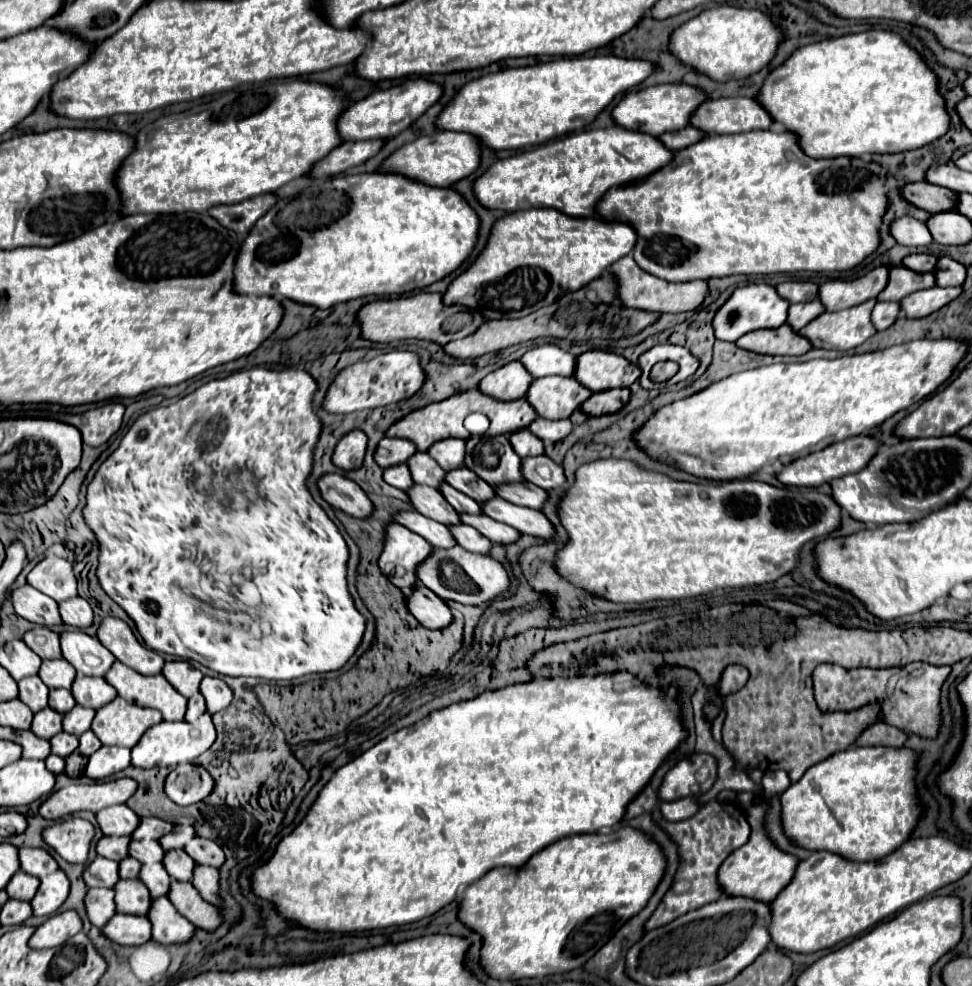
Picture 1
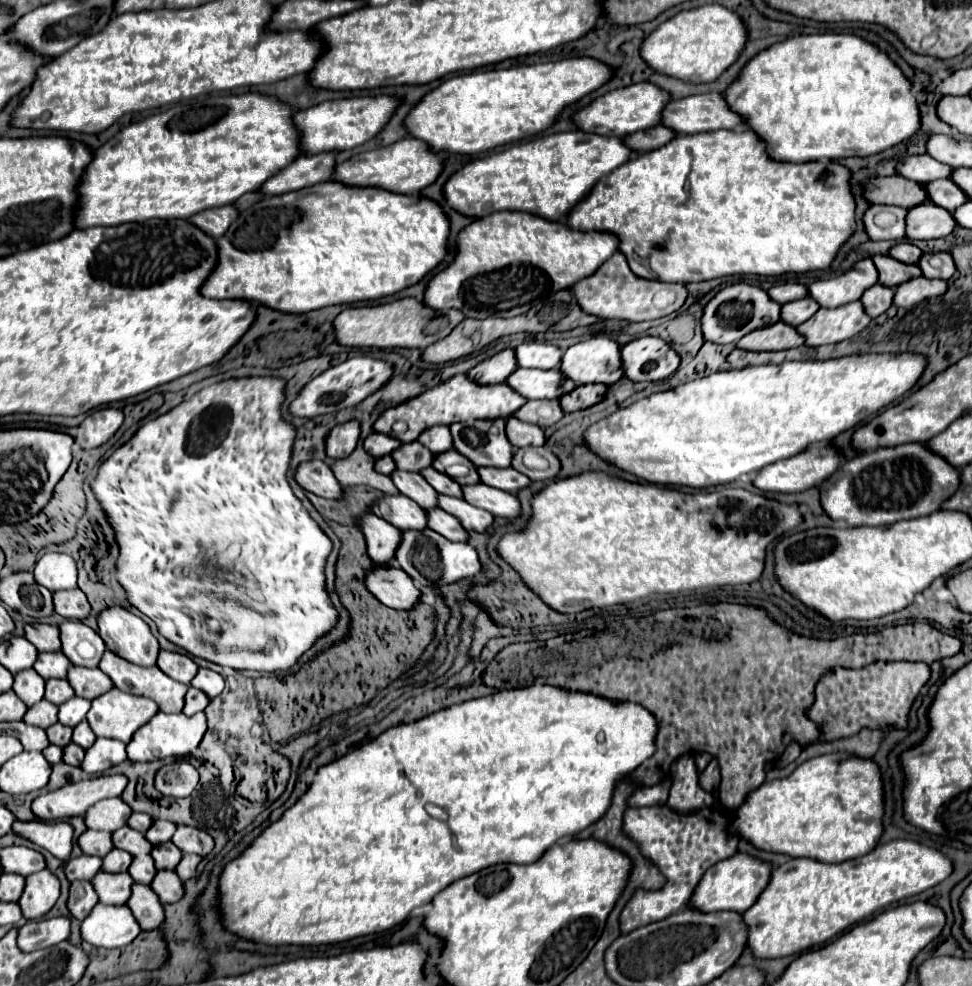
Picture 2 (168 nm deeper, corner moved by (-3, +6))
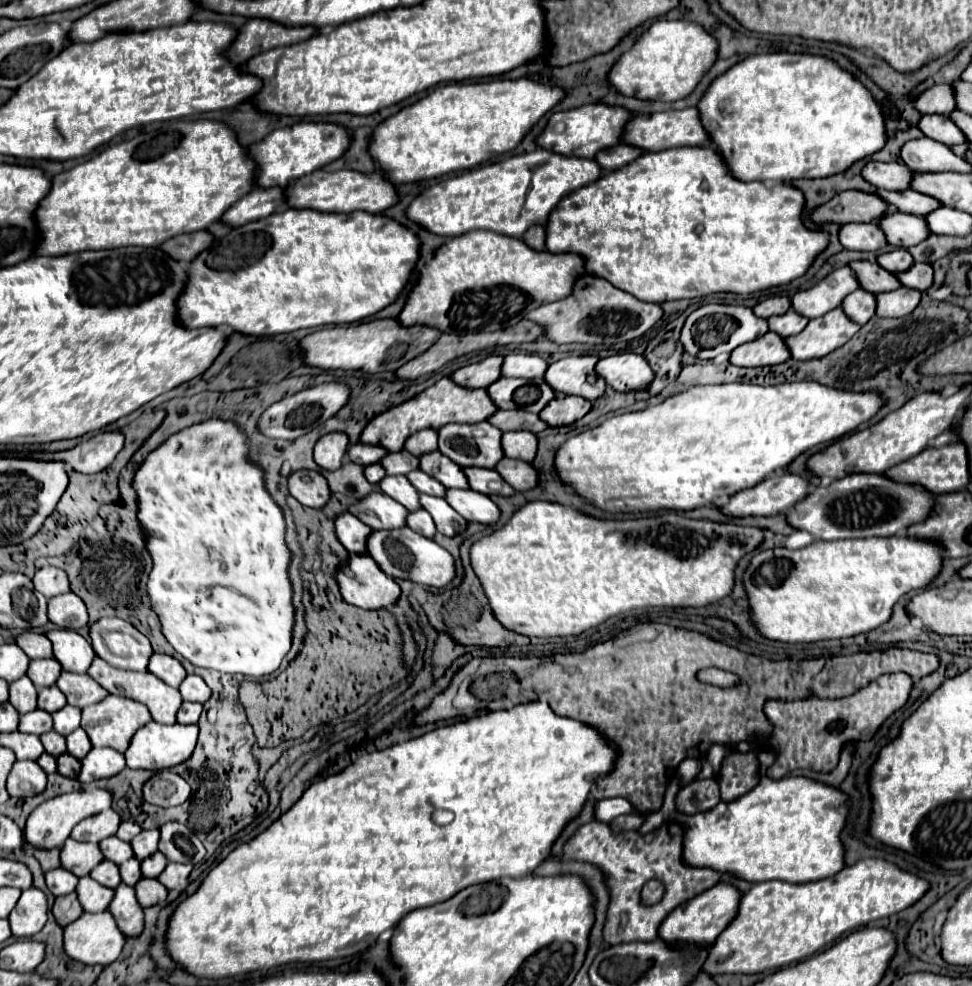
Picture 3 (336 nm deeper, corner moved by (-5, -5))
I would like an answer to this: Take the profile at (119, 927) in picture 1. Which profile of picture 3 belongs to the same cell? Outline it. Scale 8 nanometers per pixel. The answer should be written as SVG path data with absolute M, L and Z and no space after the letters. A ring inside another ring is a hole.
M109 911L103 913L83 913L79 919L75 919L73 923L69 923L63 929L63 947L65 953L73 959L73 961L81 961L85 965L109 965L113 963L125 943L125 935L119 931L113 915L109 915Z

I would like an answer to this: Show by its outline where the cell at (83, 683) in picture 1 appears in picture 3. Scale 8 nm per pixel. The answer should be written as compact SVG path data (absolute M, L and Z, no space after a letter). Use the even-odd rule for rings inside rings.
M63 671L55 685L67 697L67 703L79 709L99 703L101 699L107 697L107 691L97 681L93 681L89 675L73 675L73 673Z

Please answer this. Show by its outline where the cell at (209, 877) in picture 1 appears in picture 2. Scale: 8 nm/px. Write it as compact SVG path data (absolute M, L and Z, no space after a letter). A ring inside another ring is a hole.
M183 854L183 860L175 868L175 872L179 874L181 880L191 880L197 874L199 862L201 862L201 856L197 856L197 854Z

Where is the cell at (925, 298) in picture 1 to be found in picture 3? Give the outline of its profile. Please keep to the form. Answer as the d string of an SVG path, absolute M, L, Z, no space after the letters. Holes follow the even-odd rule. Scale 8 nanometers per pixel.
M899 287L897 291L875 295L875 299L877 299L877 317L905 317L919 305L921 291Z

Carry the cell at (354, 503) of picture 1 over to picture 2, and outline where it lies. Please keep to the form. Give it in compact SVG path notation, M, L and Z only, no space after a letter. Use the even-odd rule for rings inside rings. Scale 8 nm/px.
M323 460L303 462L295 472L295 480L307 492L313 492L321 498L343 498L343 486L339 484L339 480L335 480L335 474Z

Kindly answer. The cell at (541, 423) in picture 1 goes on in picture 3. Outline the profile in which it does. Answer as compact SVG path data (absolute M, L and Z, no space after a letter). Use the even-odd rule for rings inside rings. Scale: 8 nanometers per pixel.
M495 411L495 415L491 415L487 419L489 423L493 423L495 427L499 427L501 431L531 431L531 433L539 433L543 431L547 425L539 419L539 415L529 413L529 411Z

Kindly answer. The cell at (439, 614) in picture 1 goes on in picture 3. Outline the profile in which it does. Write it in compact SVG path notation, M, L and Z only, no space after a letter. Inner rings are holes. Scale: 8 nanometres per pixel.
M367 553L349 555L337 571L337 585L347 603L363 609L391 607L401 593L393 577L387 577Z

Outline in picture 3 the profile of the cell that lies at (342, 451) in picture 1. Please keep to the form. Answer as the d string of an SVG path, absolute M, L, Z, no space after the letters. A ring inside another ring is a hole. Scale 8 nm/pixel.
M327 433L315 443L313 459L321 469L335 471L337 467L341 467L341 459L347 453L347 445L349 437L345 433Z

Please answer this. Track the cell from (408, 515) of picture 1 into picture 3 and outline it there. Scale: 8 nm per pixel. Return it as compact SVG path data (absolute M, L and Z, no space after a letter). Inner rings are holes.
M377 491L373 495L365 495L365 499L359 499L353 507L349 507L349 513L371 529L395 529L405 527L405 517L409 511L395 499Z

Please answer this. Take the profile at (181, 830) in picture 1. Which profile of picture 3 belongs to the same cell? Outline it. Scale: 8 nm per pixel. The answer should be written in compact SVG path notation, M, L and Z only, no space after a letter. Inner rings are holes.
M143 829L137 835L137 839L131 841L131 847L133 847L135 857L141 861L141 859L153 855L157 851L157 841L159 841L159 831L155 831L155 829L153 831L145 831Z

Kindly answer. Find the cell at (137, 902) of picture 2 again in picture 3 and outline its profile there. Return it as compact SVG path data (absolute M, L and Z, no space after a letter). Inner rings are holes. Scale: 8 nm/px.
M121 883L115 889L113 903L109 903L109 913L113 915L117 927L121 927L121 931L125 935L139 935L141 933L141 929L143 929L143 909L135 899L133 887Z

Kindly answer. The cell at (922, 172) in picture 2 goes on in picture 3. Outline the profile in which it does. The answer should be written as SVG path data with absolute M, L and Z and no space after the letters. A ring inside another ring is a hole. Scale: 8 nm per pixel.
M869 161L863 171L861 177L865 181L869 181L871 185L879 187L879 189L887 189L887 191L905 191L909 189L913 171L903 165L903 163L881 163L881 161Z

